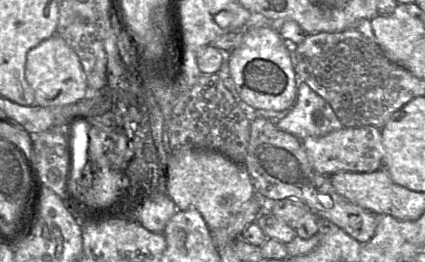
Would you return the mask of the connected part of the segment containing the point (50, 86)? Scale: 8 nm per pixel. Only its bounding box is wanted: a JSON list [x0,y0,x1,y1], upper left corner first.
[25,34,87,106]

